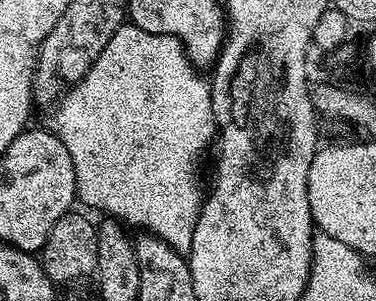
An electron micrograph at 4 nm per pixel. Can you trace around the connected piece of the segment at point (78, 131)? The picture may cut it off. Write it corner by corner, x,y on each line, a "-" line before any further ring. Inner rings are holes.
130,24
117,28
113,40
105,44
89,72
56,103
49,126
72,157
76,197
81,202
104,210
104,215
116,220
125,220
128,227
139,226
135,228
156,234
178,254
186,255
191,249
199,209
205,201
204,191
199,191
195,165
207,145
210,142
212,145
217,127
210,81
199,75
202,73
182,52
159,58
159,50
179,49
178,40
168,34
145,32
-
131,149
135,149
135,170
123,170
126,150

